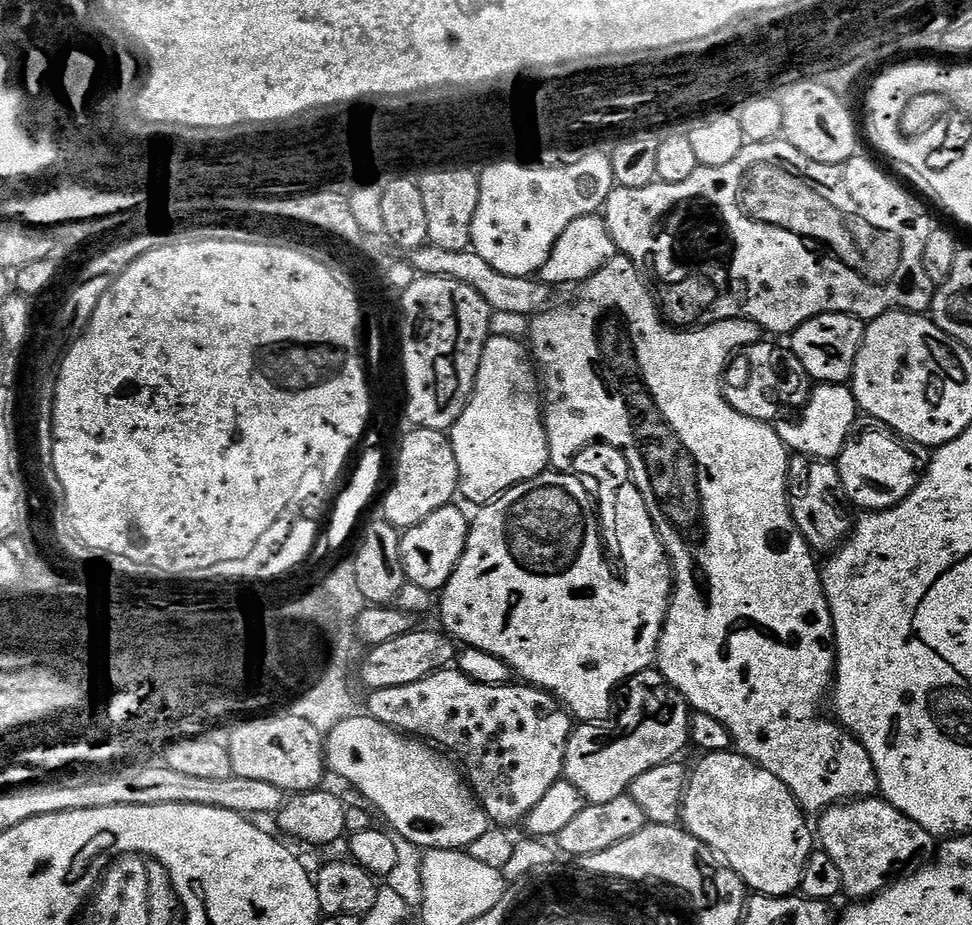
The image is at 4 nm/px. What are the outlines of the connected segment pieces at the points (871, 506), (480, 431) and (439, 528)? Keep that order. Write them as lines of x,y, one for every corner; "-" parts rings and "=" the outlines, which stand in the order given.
868,422
862,428
849,436
838,461
843,495
849,505
857,504
864,512
897,508
928,471
929,449
905,440
884,424
=
489,335
482,350
482,362
478,366
472,397
468,399
468,404
450,429
454,458
460,471
458,492
470,503
476,504
475,506
491,504
506,490
527,480
538,478
550,468
548,462
550,446
544,429
542,411
542,384
538,379
538,368
529,349
525,345
523,348
520,344
523,343
514,336
=
450,503
442,510
434,510
430,518
418,522
418,526
407,529
401,535
400,557
404,567
404,579
411,587
436,594
446,586
446,582
454,574
466,550
470,527
469,513
466,514
456,507
455,503

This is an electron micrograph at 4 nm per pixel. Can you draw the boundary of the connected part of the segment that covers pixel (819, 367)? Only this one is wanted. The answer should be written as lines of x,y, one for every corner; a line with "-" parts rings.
827,312
818,318
810,318
810,322
802,322
802,326
791,333
791,355
797,364
804,367
811,379
813,376
813,381
822,384
848,384
852,379
858,350
862,346
865,327
865,321
850,314

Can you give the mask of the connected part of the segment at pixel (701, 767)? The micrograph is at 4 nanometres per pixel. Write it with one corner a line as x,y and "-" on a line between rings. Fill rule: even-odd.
735,750
709,752
699,758
696,769
691,769
688,789
684,791
683,827
732,868
734,874
742,878
745,889
761,896
793,895
800,887
802,870
814,851
814,832
808,829
809,817
800,803
770,770
747,760

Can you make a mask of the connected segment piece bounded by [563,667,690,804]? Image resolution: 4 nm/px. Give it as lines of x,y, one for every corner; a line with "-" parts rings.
655,667
630,677
623,685
614,708
614,714
607,720
584,722
573,727
572,737
566,746
563,779
578,786
589,804
610,802
610,798
625,795
634,778
638,778
638,774
646,774
646,770
654,770
654,766
662,766
667,760
677,759
681,755
679,752
684,747
687,749
690,744
688,699

